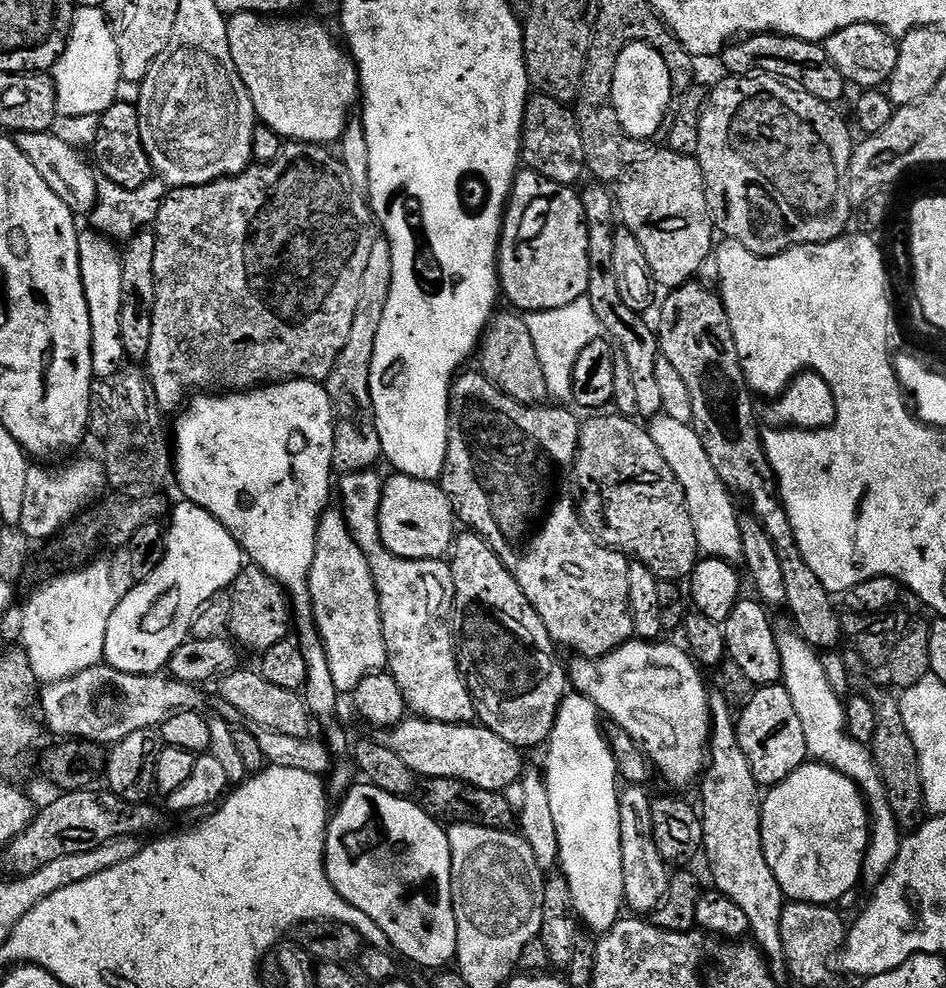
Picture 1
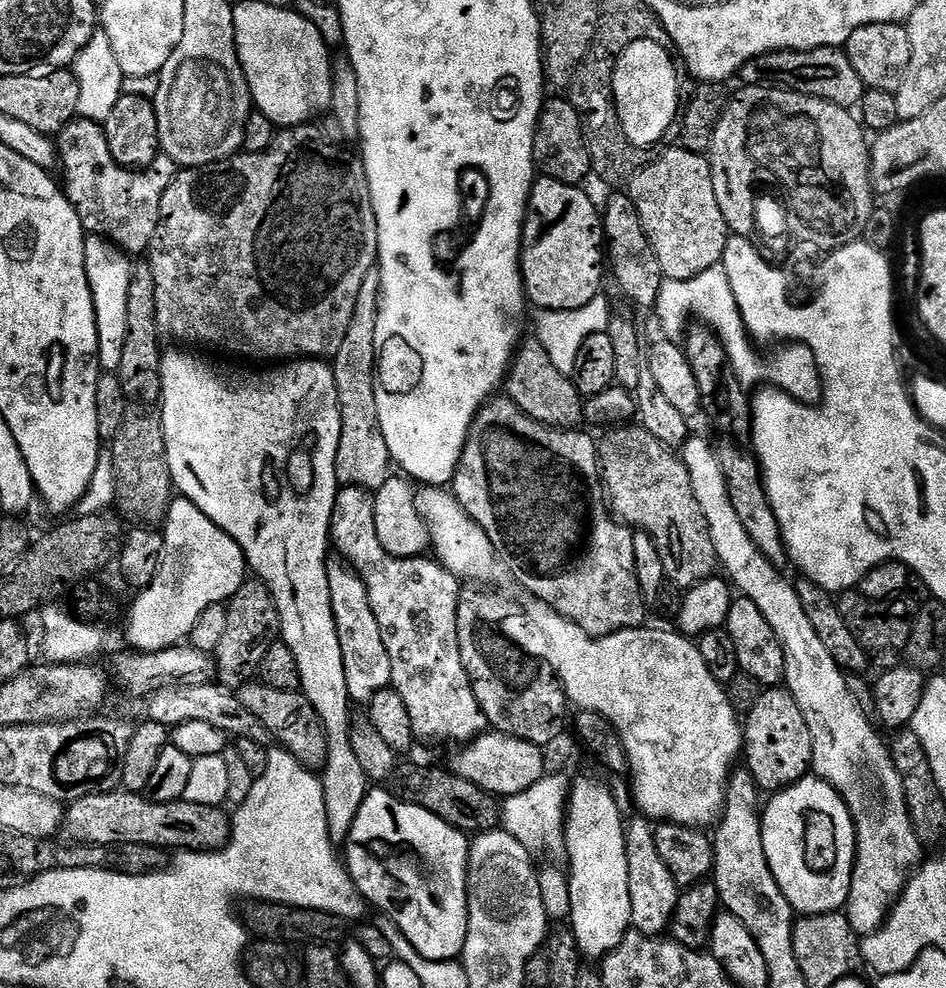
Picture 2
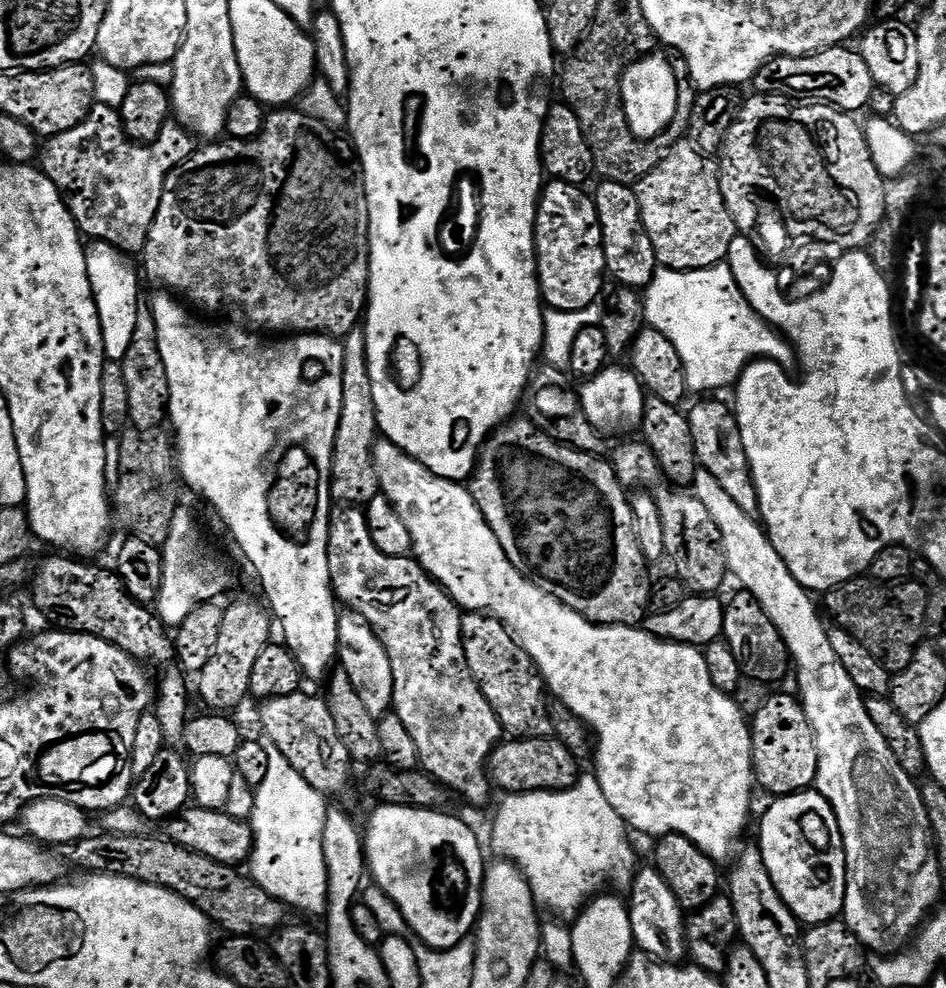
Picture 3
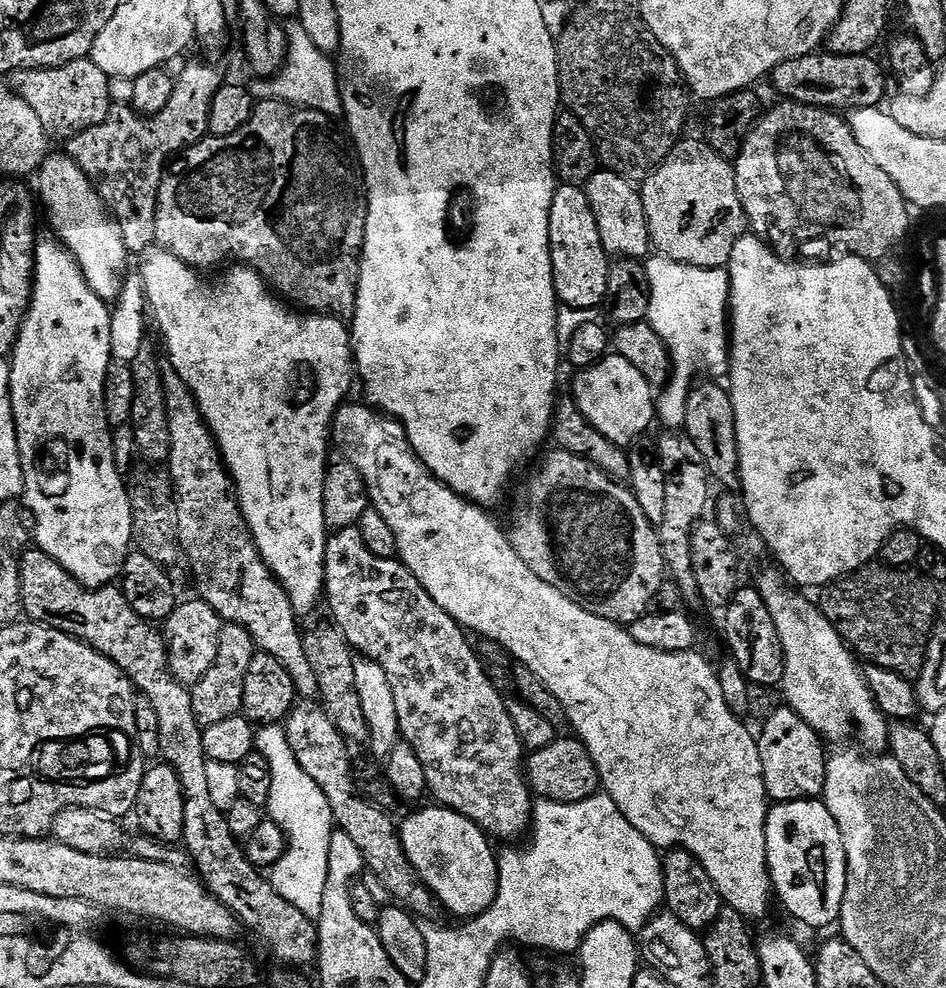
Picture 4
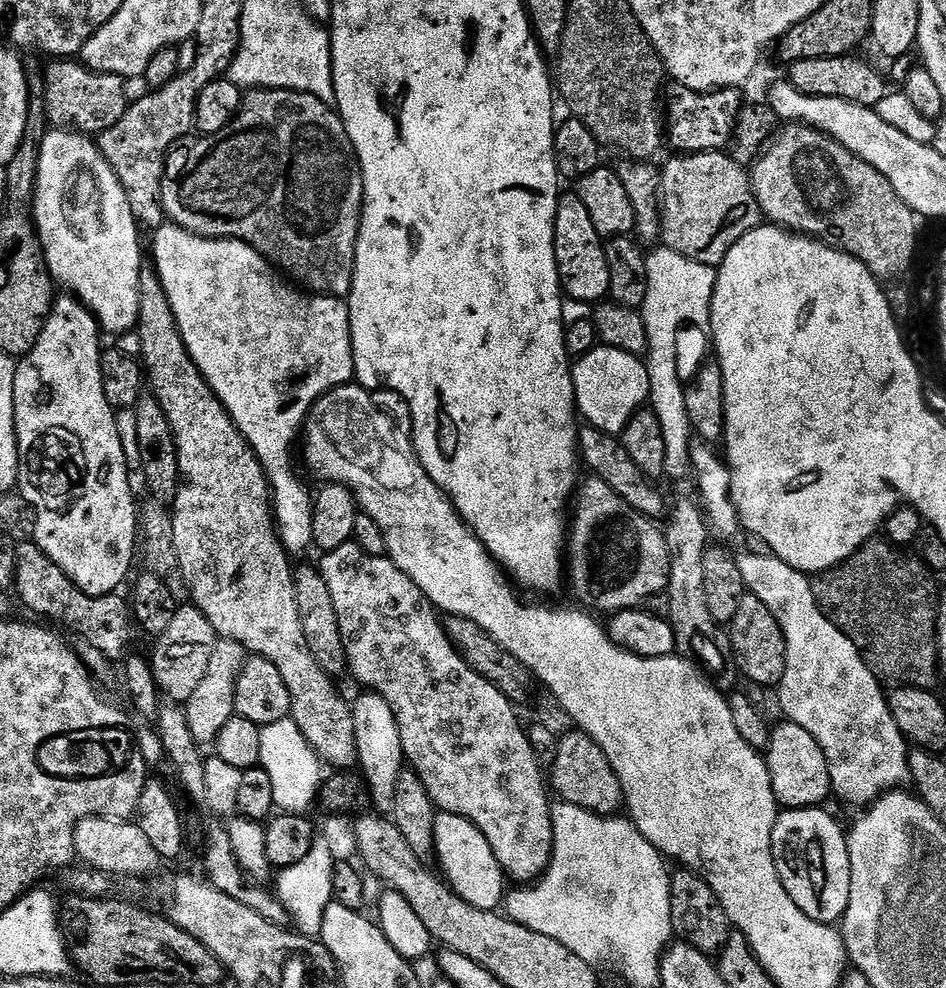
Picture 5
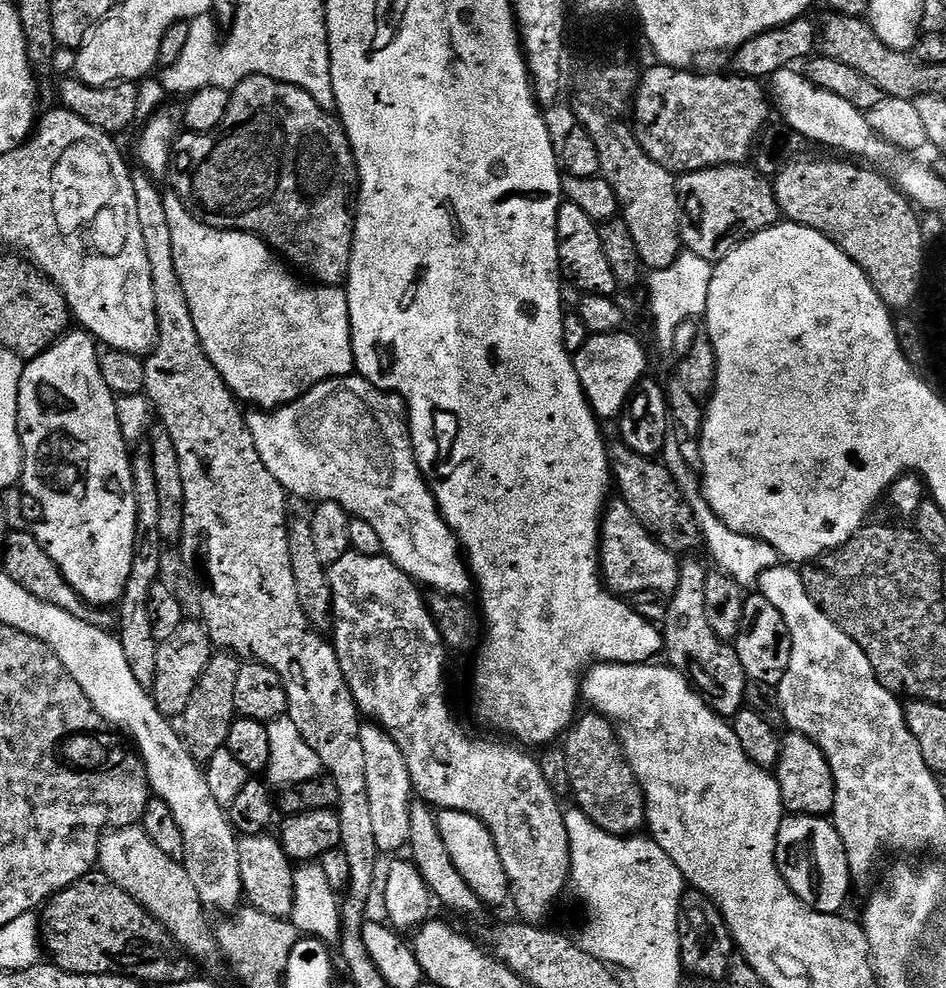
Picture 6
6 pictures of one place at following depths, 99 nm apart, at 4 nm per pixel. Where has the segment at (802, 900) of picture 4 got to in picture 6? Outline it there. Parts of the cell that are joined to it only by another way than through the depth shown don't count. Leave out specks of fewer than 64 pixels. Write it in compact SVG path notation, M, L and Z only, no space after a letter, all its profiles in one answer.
M794 815L785 818L776 839L776 861L782 878L786 878L790 890L794 890L807 908L833 914L841 911L840 907L848 900L848 887L854 883L854 877L848 868L842 838L831 819Z

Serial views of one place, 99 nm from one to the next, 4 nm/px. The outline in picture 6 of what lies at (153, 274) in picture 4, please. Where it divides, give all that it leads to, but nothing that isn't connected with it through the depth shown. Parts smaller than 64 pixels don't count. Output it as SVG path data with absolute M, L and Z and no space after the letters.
M175 191L164 192L164 205L166 222L170 222L170 242L174 246L174 266L194 318L198 338L237 401L244 403L245 400L252 404L248 406L260 410L276 410L291 404L318 382L335 376L353 375L356 359L352 353L348 293L343 287L313 286L295 280L291 276L293 273L263 240L249 232L234 232L230 228L211 228L203 224L176 197Z

